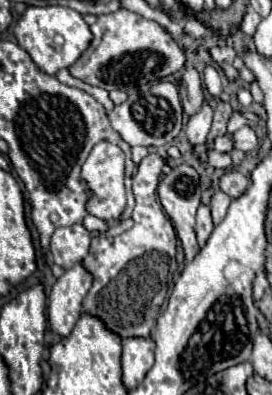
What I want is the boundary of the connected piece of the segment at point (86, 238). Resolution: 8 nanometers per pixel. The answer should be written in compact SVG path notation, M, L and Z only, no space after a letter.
M82 224L56 228L50 240L52 262L64 270L72 268L76 262L84 260L90 248L90 232Z

